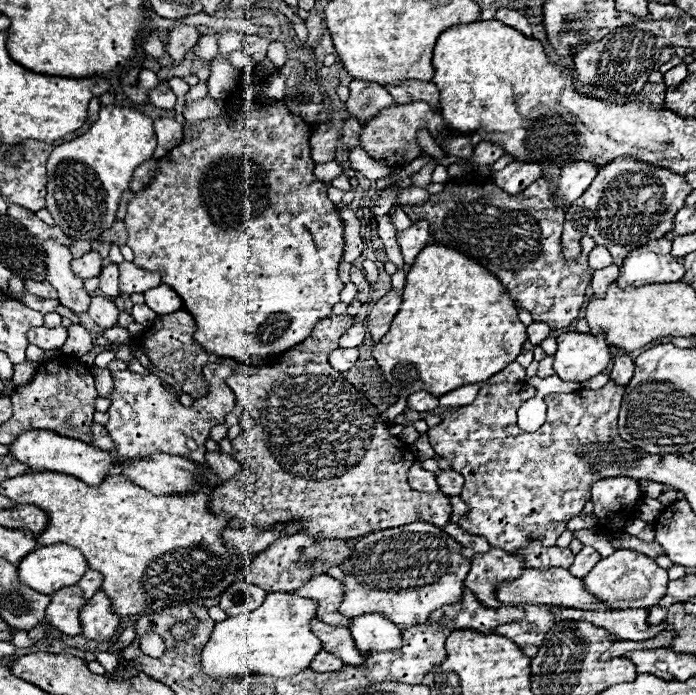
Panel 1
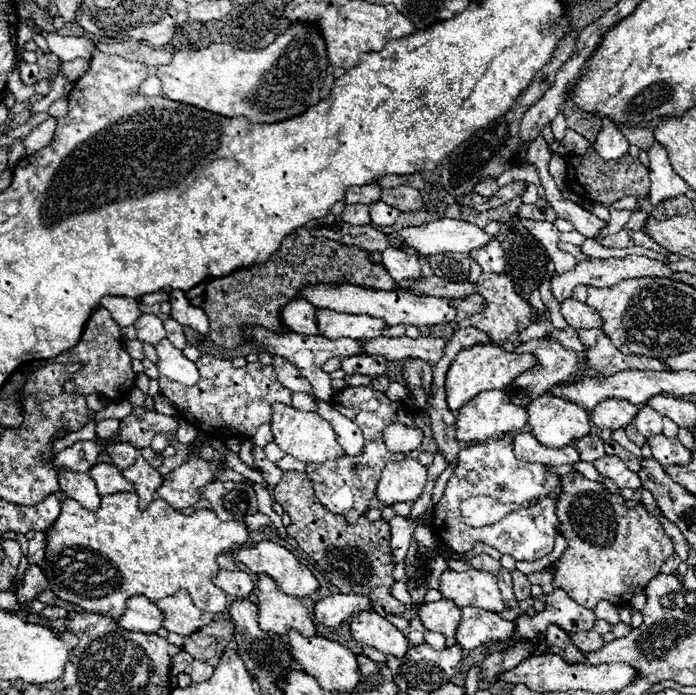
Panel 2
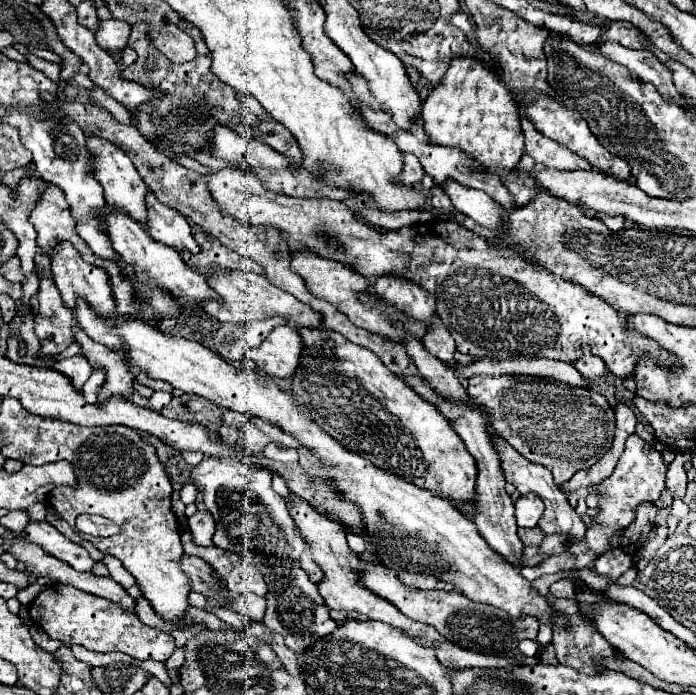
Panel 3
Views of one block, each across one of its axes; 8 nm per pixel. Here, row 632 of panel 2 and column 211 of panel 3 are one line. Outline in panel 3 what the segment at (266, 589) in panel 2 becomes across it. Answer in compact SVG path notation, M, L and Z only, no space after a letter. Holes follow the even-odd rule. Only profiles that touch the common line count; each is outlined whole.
M242 270L228 272L228 274L212 274L208 284L218 292L220 300L206 300L202 304L202 308L206 310L206 314L210 314L212 318L216 318L220 322L248 324L254 320L268 320L274 316L282 316L282 318L288 318L290 324L294 324L298 328L320 328L322 326L320 312L314 312L308 304L300 302L286 290L280 290L278 286L274 286L260 274L242 272Z

